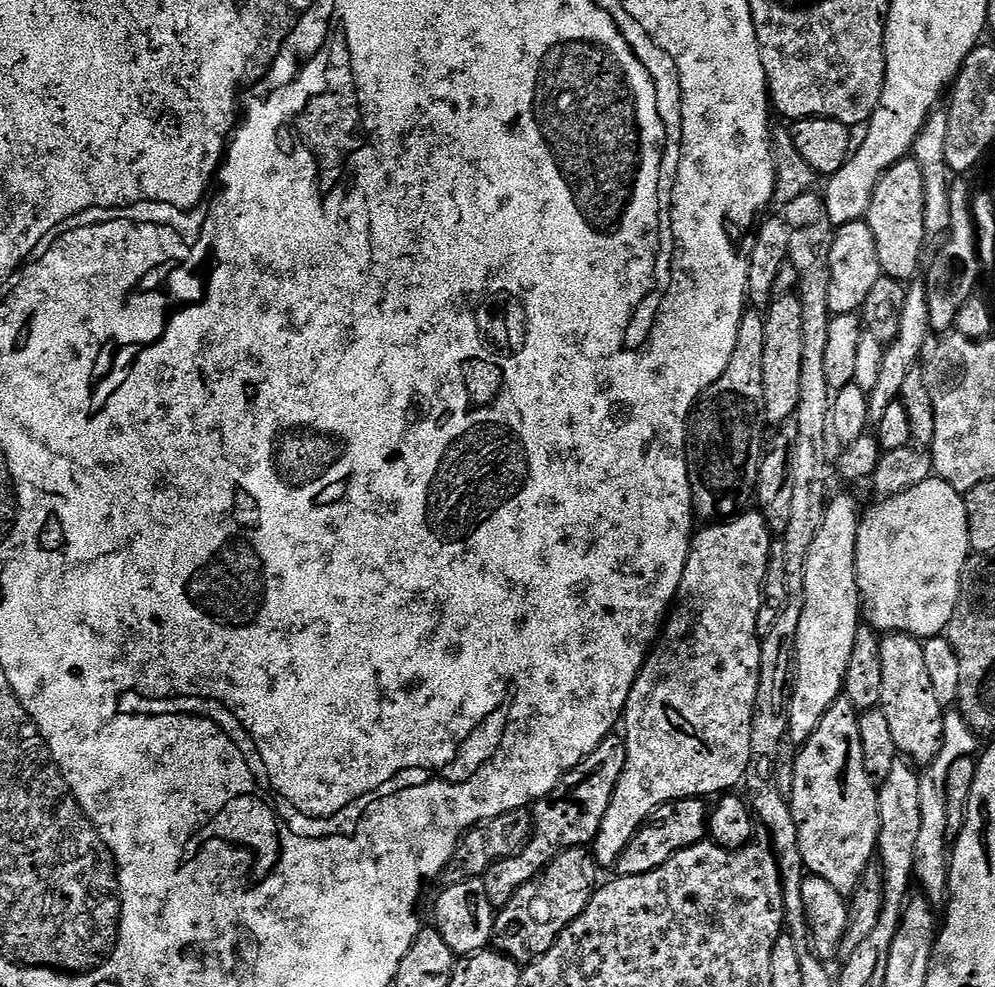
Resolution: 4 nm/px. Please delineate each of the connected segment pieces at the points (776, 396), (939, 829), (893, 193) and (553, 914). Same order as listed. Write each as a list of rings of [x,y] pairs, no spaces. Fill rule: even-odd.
[[[780,294],[763,313],[766,343],[762,349],[762,411],[773,426],[791,421],[798,410],[799,385],[802,383],[802,302],[799,295]]]
[[[948,710],[944,714],[944,729],[942,730],[942,750],[938,750],[938,758],[920,772],[920,809],[922,810],[922,826],[918,829],[918,846],[916,847],[915,879],[922,887],[923,895],[932,901],[933,905],[945,903],[948,895],[948,865],[950,863],[950,843],[946,838],[946,776],[952,762],[963,756],[975,757],[978,733],[964,721],[964,715],[959,710]]]
[[[905,158],[890,166],[880,176],[874,186],[874,194],[870,198],[870,206],[866,213],[866,221],[870,234],[874,234],[874,246],[878,246],[878,262],[883,275],[901,282],[913,279],[916,267],[920,264],[920,255],[924,252],[924,215],[926,214],[926,186],[922,182],[922,166],[918,166],[915,158]]]
[[[587,847],[560,852],[558,858],[549,862],[535,878],[518,890],[518,894],[514,894],[514,898],[510,898],[505,908],[495,913],[491,947],[521,966],[527,966],[546,954],[562,930],[566,930],[566,926],[570,926],[570,922],[574,922],[574,918],[578,918],[591,902],[598,884],[596,872],[596,857]]]

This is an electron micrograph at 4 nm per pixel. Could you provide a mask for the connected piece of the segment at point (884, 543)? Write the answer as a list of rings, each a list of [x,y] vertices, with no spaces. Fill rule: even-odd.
[[[933,478],[881,501],[877,508],[869,512],[867,509],[861,515],[858,530],[856,577],[863,619],[880,634],[903,632],[917,638],[939,636],[947,629],[950,618],[954,618],[964,563],[970,555],[964,496],[954,490],[950,482]]]

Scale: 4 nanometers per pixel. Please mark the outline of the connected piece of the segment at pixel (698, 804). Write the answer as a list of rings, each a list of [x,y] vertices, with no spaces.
[[[703,799],[671,800],[663,804],[658,810],[649,814],[648,821],[637,830],[634,838],[622,850],[622,854],[616,859],[614,872],[616,876],[633,876],[634,874],[646,874],[658,866],[665,864],[675,852],[681,852],[683,848],[689,848],[701,843],[708,832],[708,818],[710,808]]]

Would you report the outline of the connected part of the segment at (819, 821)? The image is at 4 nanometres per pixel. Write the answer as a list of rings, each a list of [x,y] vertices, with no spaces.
[[[841,698],[826,710],[822,722],[818,722],[818,730],[797,751],[794,766],[794,786],[790,803],[794,814],[794,826],[798,826],[798,846],[802,850],[804,867],[811,875],[826,878],[834,890],[850,894],[854,886],[858,886],[858,878],[862,878],[862,870],[877,855],[876,843],[880,837],[878,822],[877,785],[866,774],[866,766],[862,766],[862,734],[860,733],[860,717],[857,710],[846,698]]]

